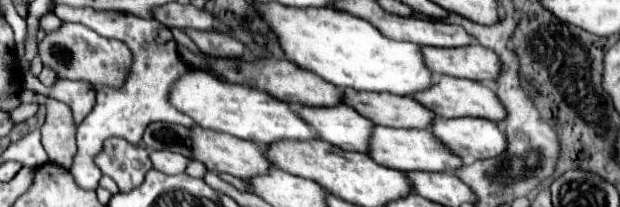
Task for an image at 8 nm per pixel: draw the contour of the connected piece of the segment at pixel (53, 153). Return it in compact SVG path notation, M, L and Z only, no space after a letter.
M27 89L20 90L19 99L22 103L45 106L46 118L45 124L41 126L41 144L51 162L69 168L77 151L76 129L69 106Z

